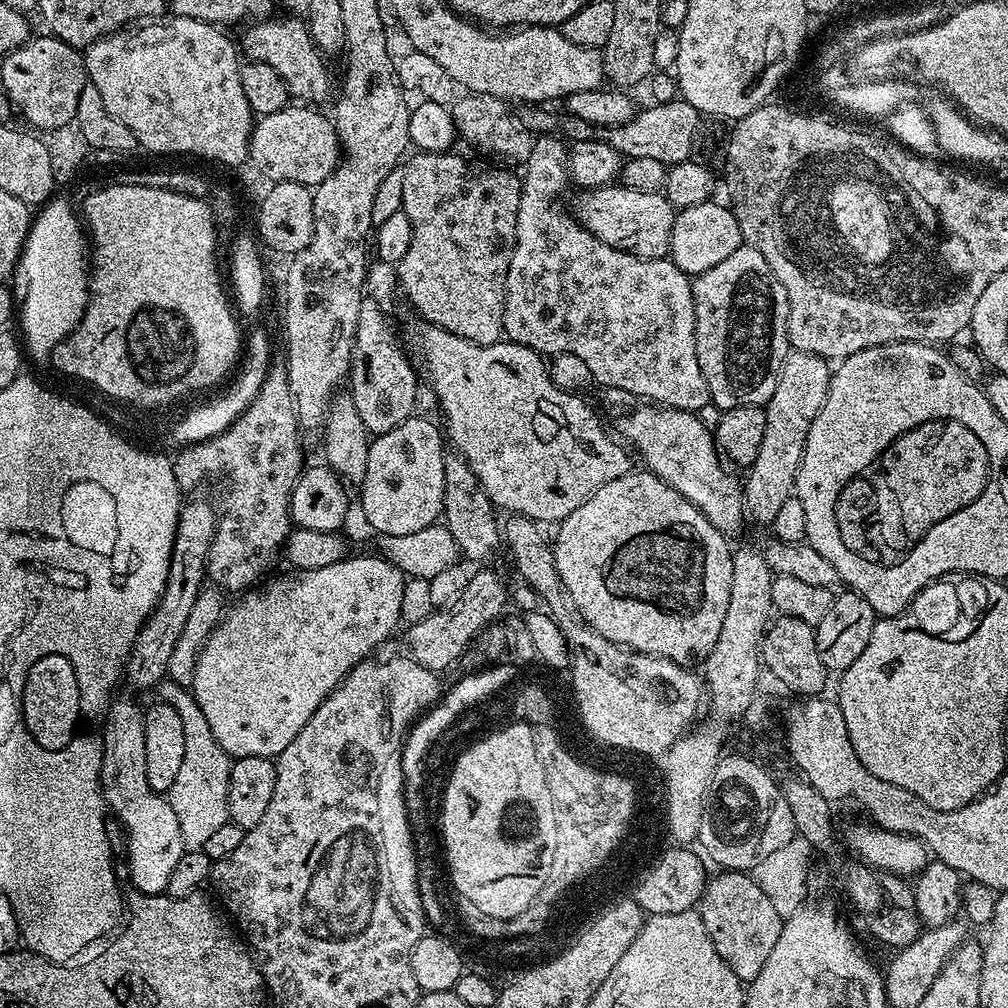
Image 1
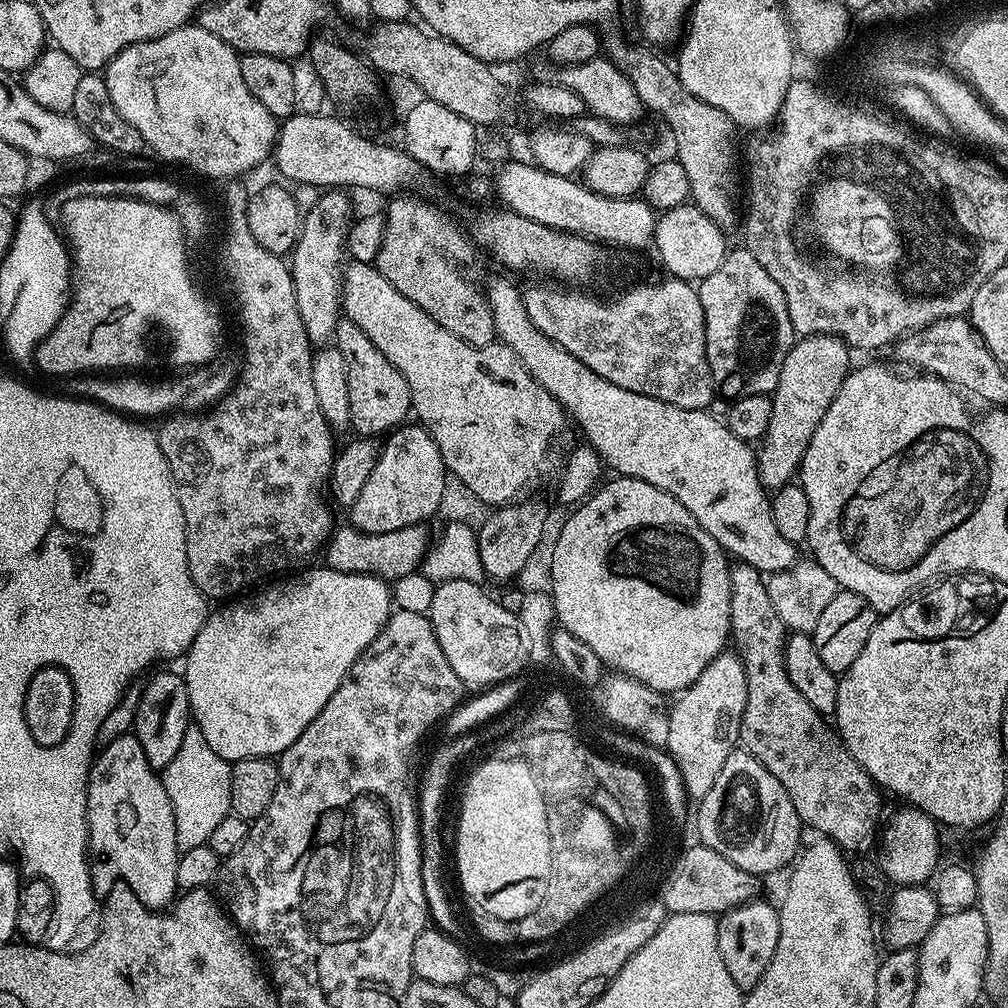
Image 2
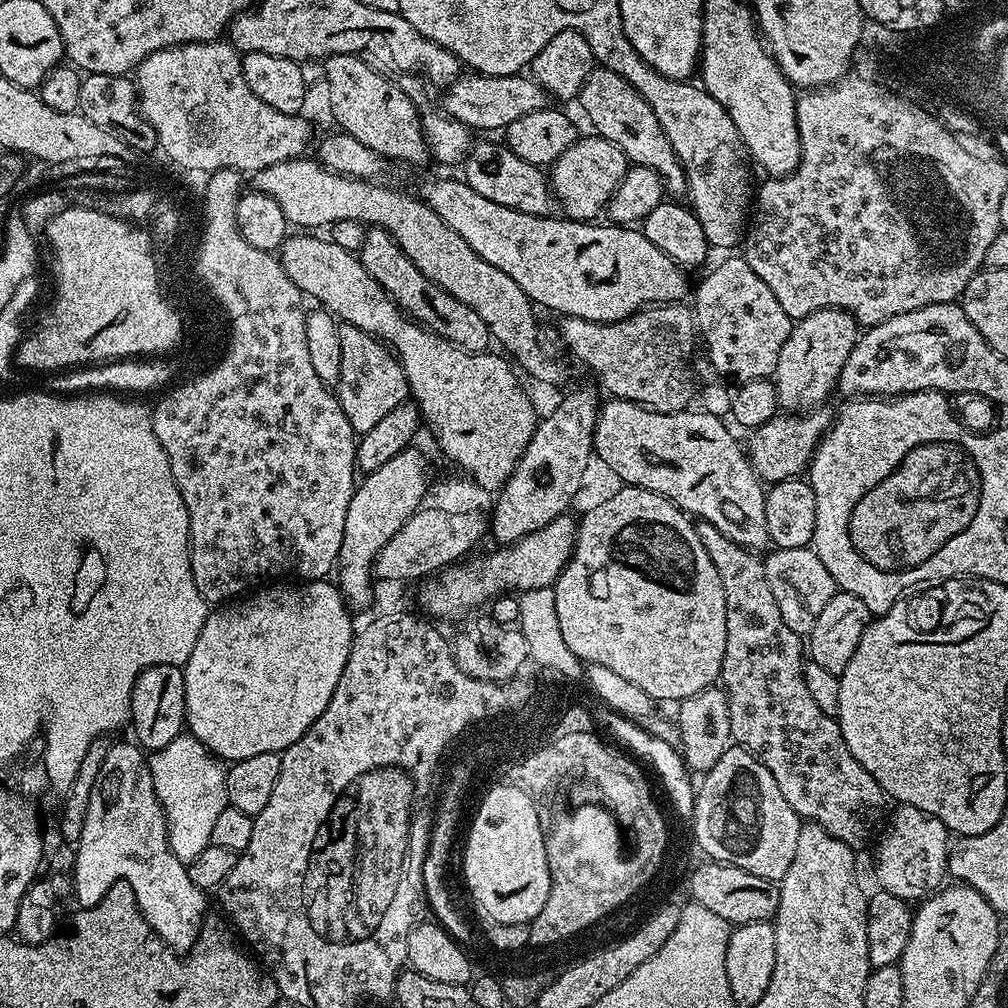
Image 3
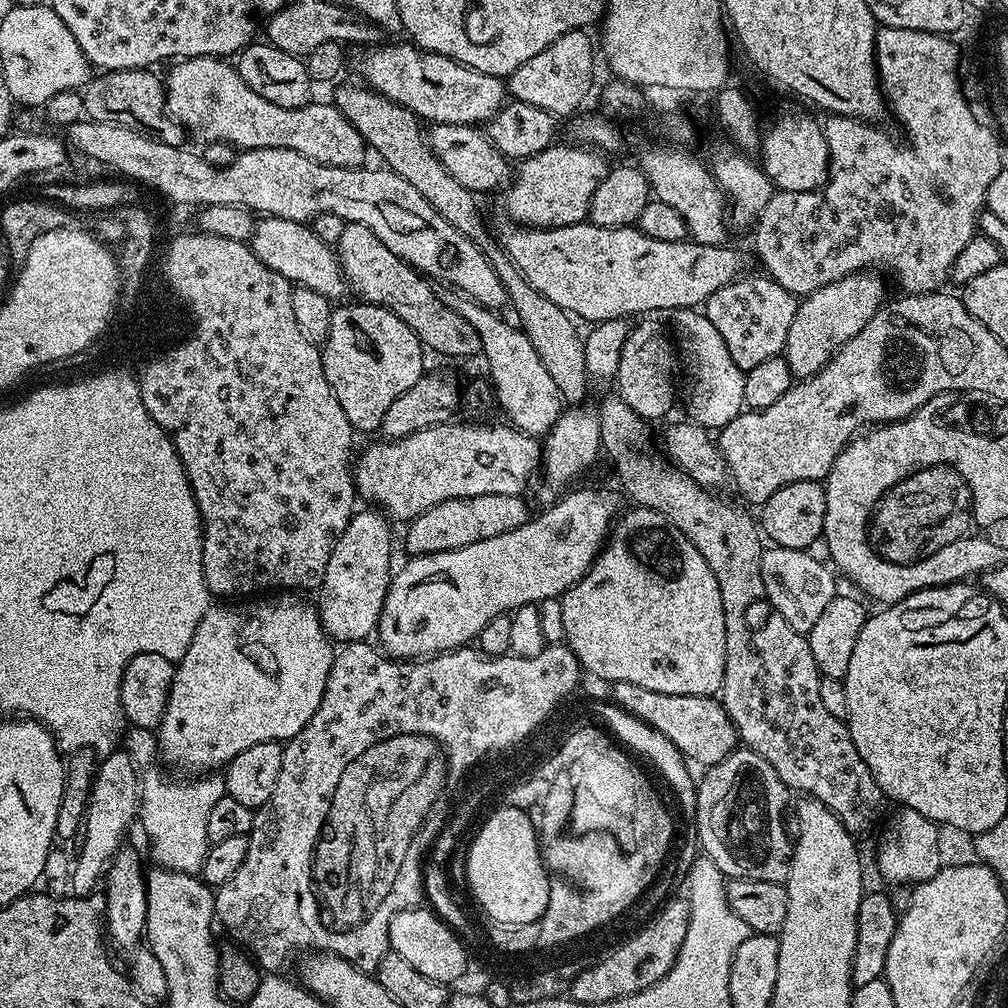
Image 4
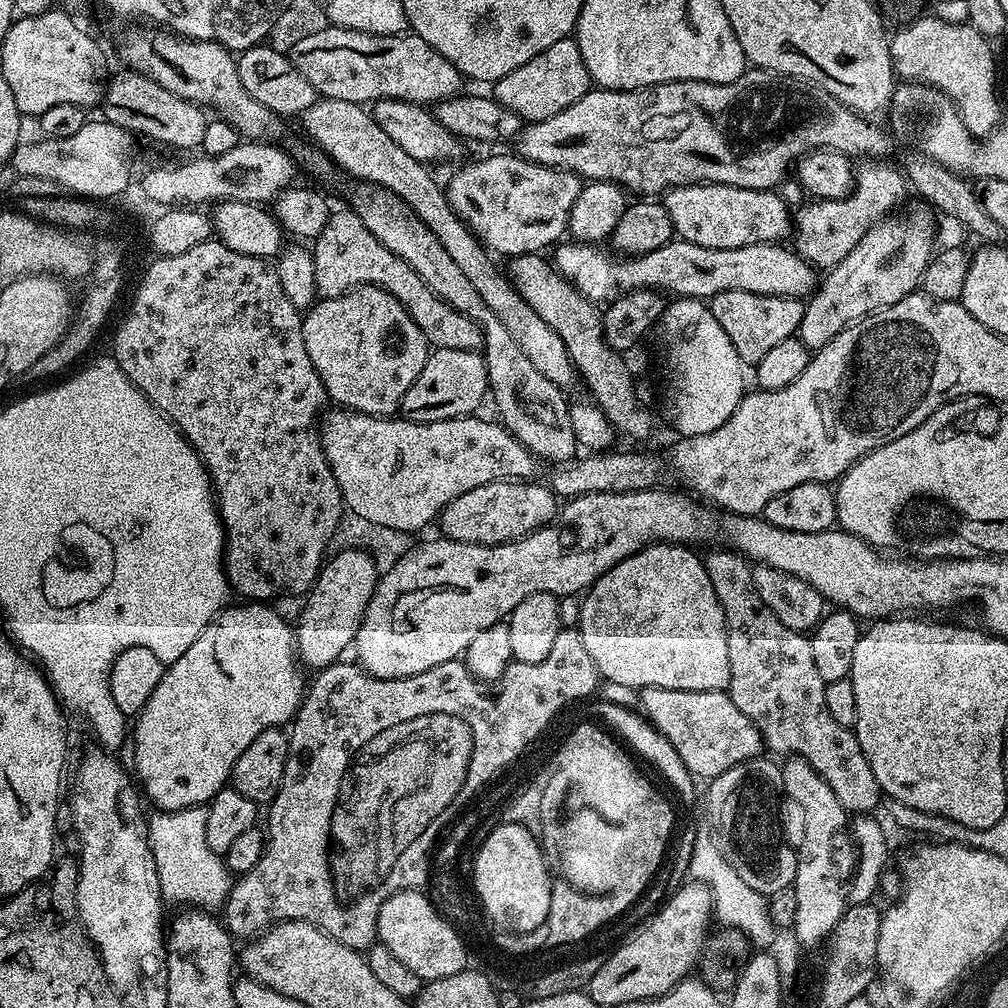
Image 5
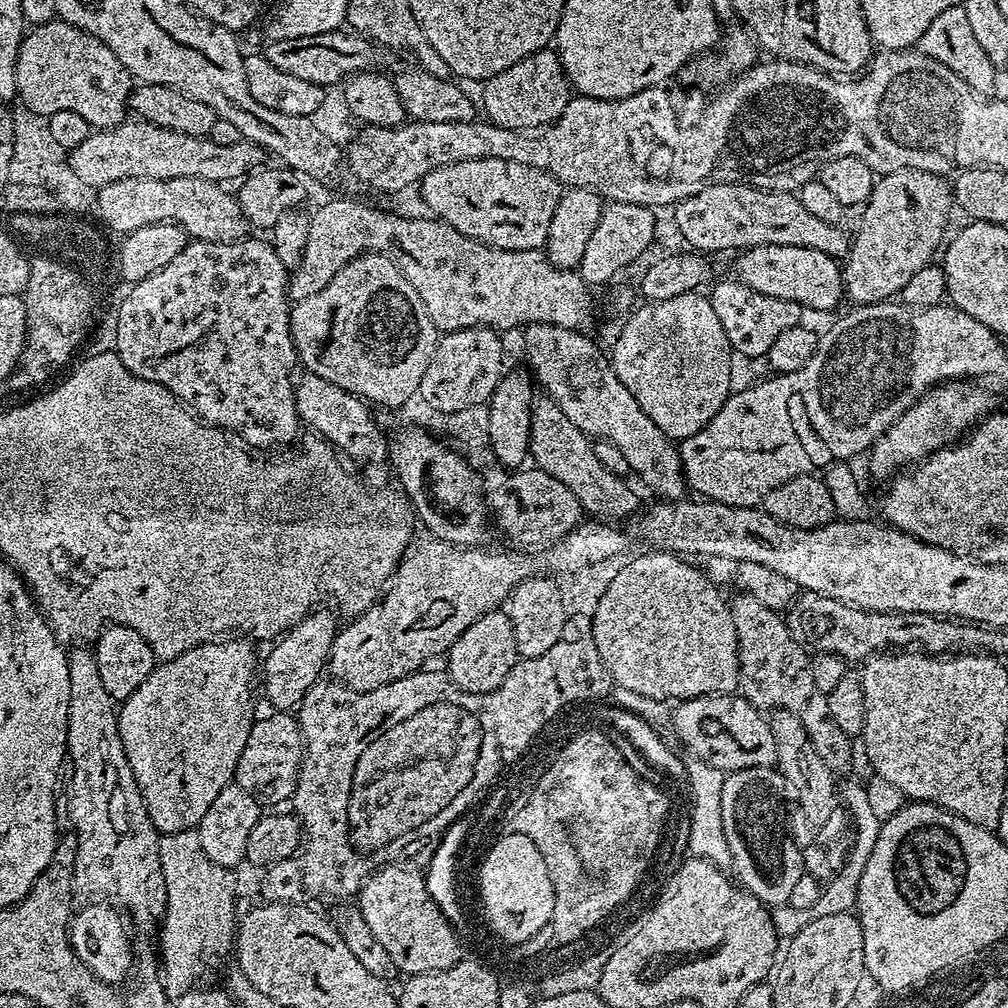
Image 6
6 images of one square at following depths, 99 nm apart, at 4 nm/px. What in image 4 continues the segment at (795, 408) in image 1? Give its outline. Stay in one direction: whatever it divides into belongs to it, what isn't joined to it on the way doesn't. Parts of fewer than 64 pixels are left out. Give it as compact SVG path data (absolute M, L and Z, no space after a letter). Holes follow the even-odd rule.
M872 270L853 272L851 276L842 278L838 282L830 282L814 290L809 296L803 297L796 305L794 322L790 322L790 334L786 334L786 346L782 353L784 361L790 366L793 377L807 378L816 372L821 372L832 361L832 356L836 351L846 342L850 342L850 338L854 338L854 334L858 334L858 330L862 330L862 326L866 326L866 322L870 322L870 318L874 318L874 314L881 311L885 303L883 300L884 280L880 274Z

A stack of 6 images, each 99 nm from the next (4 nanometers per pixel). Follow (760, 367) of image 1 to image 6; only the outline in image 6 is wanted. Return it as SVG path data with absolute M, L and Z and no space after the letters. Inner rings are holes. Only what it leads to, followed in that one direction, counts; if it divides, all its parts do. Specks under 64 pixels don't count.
M735 278L719 280L711 285L712 292L709 291L707 297L710 306L714 306L718 322L722 322L722 330L726 330L726 338L733 353L767 357L776 339L785 330L790 330L790 326L801 323L802 309L798 302L786 302L786 298L770 298L770 294L758 294L758 290L750 290L750 286Z

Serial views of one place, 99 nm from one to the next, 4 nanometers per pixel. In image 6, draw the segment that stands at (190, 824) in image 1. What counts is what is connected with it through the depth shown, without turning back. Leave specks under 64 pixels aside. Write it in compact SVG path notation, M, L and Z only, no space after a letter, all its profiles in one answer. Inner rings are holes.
M195 830L191 832L169 832L161 835L160 838L160 861L162 862L162 874L166 878L166 910L164 911L164 919L158 929L158 955L162 965L162 979L164 981L164 992L168 997L175 998L184 992L189 992L197 983L196 980L208 968L212 956L216 956L219 952L224 952L233 947L234 937L236 934L236 925L238 923L238 911L236 912L236 880L233 869L223 868L214 862L210 862L210 858L206 858L206 853L202 850L202 842L198 842L198 834Z

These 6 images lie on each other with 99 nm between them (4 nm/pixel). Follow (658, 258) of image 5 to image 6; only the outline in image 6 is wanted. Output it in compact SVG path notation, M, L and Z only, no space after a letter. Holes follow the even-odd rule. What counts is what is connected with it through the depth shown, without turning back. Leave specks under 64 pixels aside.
M767 244L743 249L737 256L735 279L750 286L750 290L758 290L758 294L786 298L786 302L798 302L801 309L813 308L816 312L828 312L842 301L841 265L837 257L822 254L822 250Z

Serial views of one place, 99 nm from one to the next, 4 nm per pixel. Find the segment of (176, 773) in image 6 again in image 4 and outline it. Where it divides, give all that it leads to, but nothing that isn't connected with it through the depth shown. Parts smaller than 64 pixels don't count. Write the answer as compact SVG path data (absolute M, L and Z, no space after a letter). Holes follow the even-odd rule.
M276 594L271 598L244 598L239 602L216 602L206 610L186 654L176 664L176 673L170 686L170 698L166 702L166 714L162 714L162 722L158 729L158 752L165 765L173 764L174 767L181 768L184 771L181 773L184 774L208 774L213 770L223 769L238 754L242 754L242 750L250 750L250 746L258 742L292 740L300 733L302 726L306 726L306 722L314 718L314 710L318 710L322 702L322 694L326 690L326 678L332 666L334 644L324 633L319 611L296 596L299 595Z

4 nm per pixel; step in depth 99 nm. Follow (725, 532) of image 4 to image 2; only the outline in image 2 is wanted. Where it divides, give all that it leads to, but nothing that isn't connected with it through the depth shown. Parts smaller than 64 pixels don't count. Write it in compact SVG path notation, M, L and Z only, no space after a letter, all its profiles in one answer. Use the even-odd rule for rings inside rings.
M731 565L730 618L735 651L746 670L746 710L740 723L743 751L748 752L790 794L801 825L817 828L845 853L873 851L872 839L881 831L878 786L843 747L828 748L820 713L798 694L784 665L784 623L774 614L767 583L754 566Z

